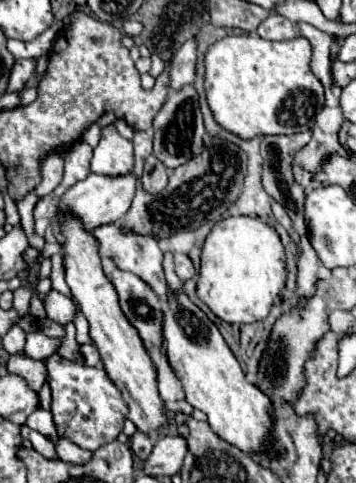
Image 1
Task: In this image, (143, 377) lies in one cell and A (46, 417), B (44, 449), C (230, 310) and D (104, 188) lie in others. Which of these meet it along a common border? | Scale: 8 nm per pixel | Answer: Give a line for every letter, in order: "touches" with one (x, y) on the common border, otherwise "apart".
A: apart
B: apart
C: apart
D: touches (78, 217)

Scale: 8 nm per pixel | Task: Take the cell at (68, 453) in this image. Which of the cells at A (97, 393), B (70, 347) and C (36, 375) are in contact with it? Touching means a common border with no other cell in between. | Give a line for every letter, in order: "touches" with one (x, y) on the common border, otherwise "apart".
A: touches (75, 443)
B: apart
C: apart

